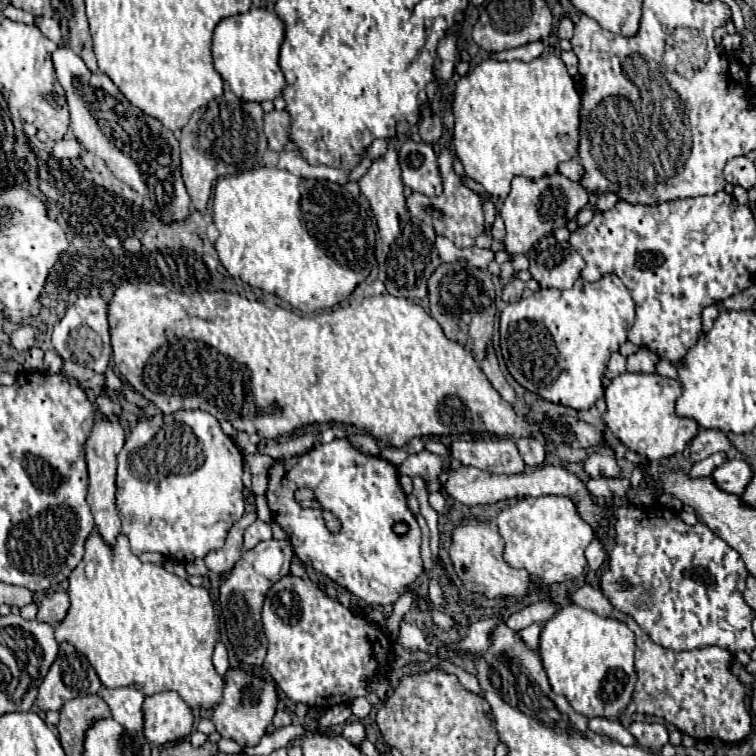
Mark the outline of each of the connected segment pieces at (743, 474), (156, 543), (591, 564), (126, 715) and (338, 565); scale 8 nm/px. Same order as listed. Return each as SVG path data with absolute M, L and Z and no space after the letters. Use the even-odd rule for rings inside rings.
M728 460L714 470L712 478L716 480L716 484L720 484L720 488L724 488L724 492L742 494L750 484L752 474L754 472L746 460Z
M178 410L170 416L158 414L152 420L140 420L118 454L116 478L116 508L122 518L120 532L130 540L132 552L136 556L144 552L160 552L176 562L194 562L196 558L204 558L208 550L222 548L228 530L244 512L242 466L240 450L208 412Z
M594 536L592 544L586 548L586 558L588 558L588 568L590 570L598 570L604 564L606 548L604 548L604 542L600 540L600 536Z
M100 688L98 696L110 706L112 718L128 730L142 730L144 694L136 688Z
M336 438L330 444L322 444L312 448L302 456L294 456L282 462L274 462L270 470L270 484L266 492L270 510L274 520L284 528L288 538L292 540L296 556L306 564L312 566L316 572L328 576L332 582L348 590L358 600L372 604L372 606L392 606L404 592L408 592L410 584L424 572L424 562L420 556L420 526L406 504L406 496L400 490L396 468L378 456L362 454L360 450L352 448L344 438ZM298 488L310 488L320 504L320 508L302 508L292 506L292 492ZM322 510L330 510L342 522L342 534L332 534L324 526ZM396 522L406 522L410 532L406 536L394 534L392 526Z

